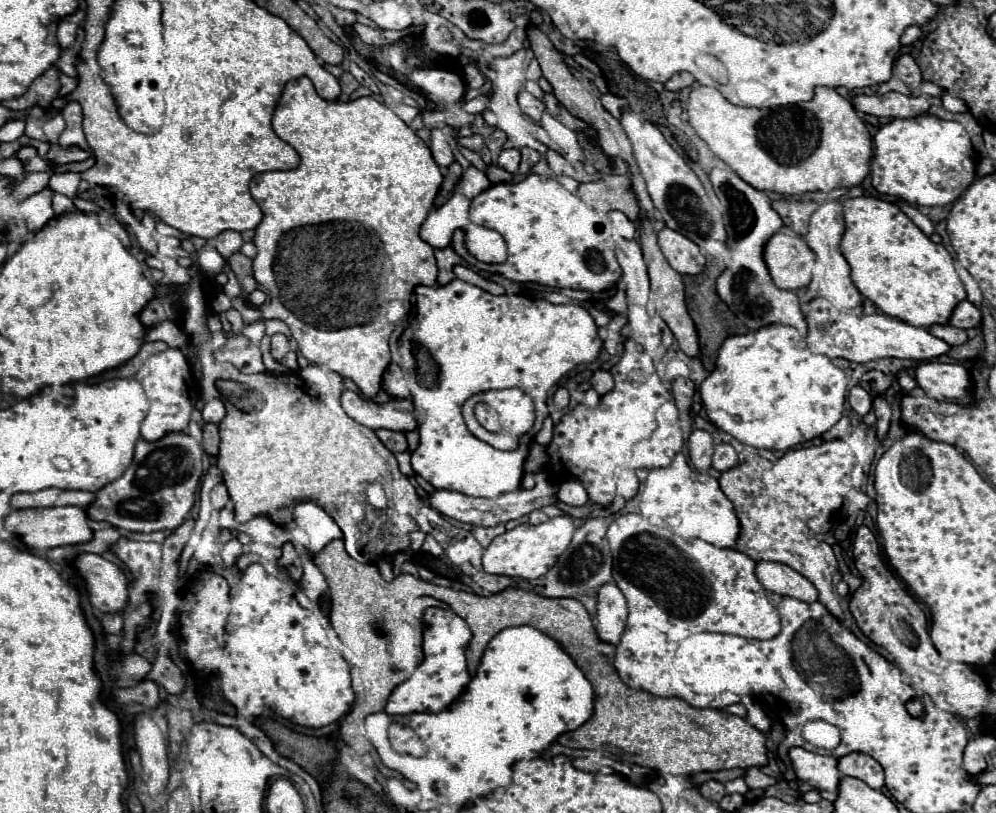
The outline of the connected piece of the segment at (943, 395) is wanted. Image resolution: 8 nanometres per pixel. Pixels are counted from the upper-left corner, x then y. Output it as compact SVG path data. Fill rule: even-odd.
M934 359L920 361L914 369L914 379L928 397L960 403L968 399L968 371L960 363L940 363Z

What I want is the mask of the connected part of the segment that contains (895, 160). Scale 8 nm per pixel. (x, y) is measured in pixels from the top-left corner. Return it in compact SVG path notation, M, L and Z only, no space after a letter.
M932 115L896 117L874 135L872 183L880 193L906 199L916 205L948 205L974 181L976 155L966 127Z

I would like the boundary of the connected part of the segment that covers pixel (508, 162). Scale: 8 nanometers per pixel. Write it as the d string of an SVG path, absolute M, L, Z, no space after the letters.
M502 149L502 151L498 153L498 165L502 165L502 167L504 167L506 171L510 171L510 173L514 173L514 171L518 169L520 159L522 159L520 149Z

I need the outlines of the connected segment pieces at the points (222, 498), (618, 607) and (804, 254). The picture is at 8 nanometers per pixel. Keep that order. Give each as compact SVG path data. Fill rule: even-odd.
M218 483L214 489L212 489L212 507L216 509L216 511L220 511L220 509L224 509L226 507L226 503L228 503L228 499L230 499L230 493L228 493L228 487L224 485L224 483Z
M608 581L598 591L596 607L598 607L596 609L598 639L604 643L610 643L610 645L616 645L620 641L620 635L622 635L622 629L626 623L626 615L628 615L626 597L612 581Z
M776 233L766 245L766 263L778 287L796 291L812 283L816 253L808 249L804 235L790 237Z

